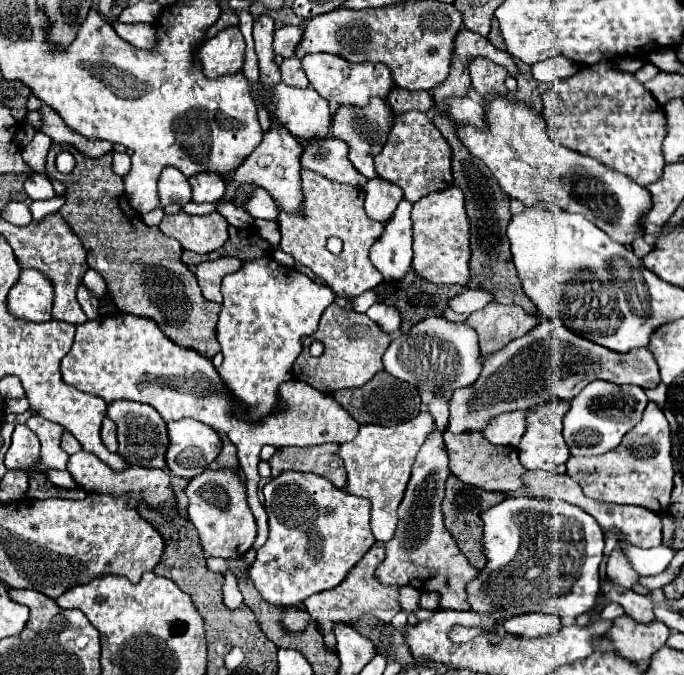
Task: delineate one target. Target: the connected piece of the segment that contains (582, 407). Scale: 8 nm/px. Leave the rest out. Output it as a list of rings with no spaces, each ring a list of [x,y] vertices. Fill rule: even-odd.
[[[589,383],[573,401],[571,411],[565,415],[565,443],[573,457],[603,455],[615,449],[623,435],[629,433],[643,417],[649,399],[641,387],[613,385],[613,383]]]

